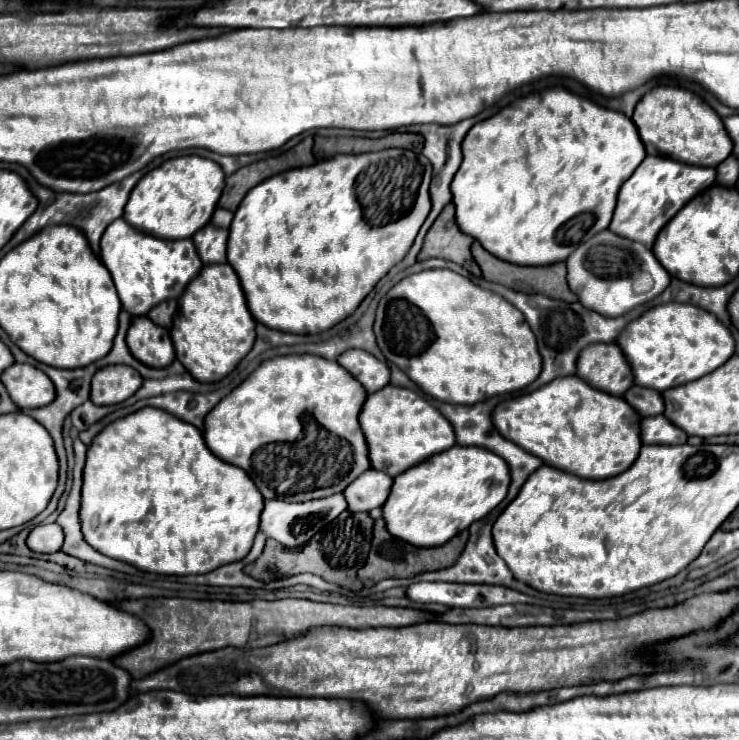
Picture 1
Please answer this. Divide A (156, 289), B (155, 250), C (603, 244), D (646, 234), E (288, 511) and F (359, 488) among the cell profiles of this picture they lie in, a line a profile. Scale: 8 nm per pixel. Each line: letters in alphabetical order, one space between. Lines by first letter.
A B
C
D
E
F

